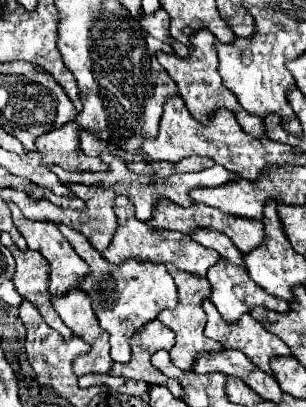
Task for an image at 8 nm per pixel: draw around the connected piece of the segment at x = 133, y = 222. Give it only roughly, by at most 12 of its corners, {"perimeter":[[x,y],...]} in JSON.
{"perimeter":[[115,197],[117,231],[103,253],[173,263],[205,277],[217,251],[185,233],[135,219],[133,203]]}

